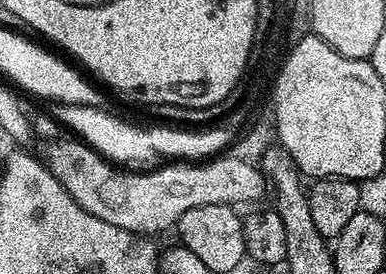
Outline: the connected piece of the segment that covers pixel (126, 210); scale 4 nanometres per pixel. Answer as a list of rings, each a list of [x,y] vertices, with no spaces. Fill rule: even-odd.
[[[63,138],[46,144],[45,164],[53,177],[85,213],[135,235],[155,237],[158,231],[171,231],[183,213],[197,206],[255,203],[269,191],[269,180],[256,164],[228,153],[206,161],[171,161],[168,167],[120,169],[78,138]]]

